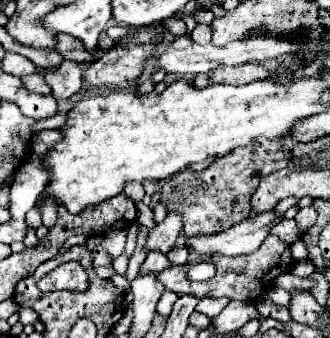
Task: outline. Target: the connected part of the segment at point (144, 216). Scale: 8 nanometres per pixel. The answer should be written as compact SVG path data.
M142 201L137 202L137 219L138 221L151 231L155 227L154 213L149 206L145 205Z

